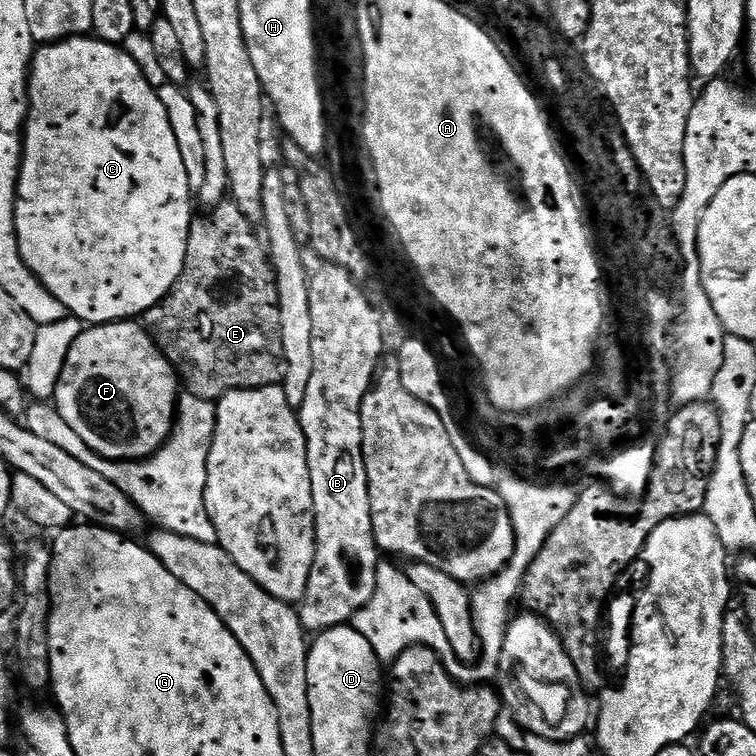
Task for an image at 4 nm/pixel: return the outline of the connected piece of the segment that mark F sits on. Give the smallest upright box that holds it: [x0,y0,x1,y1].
[54,320,178,460]

